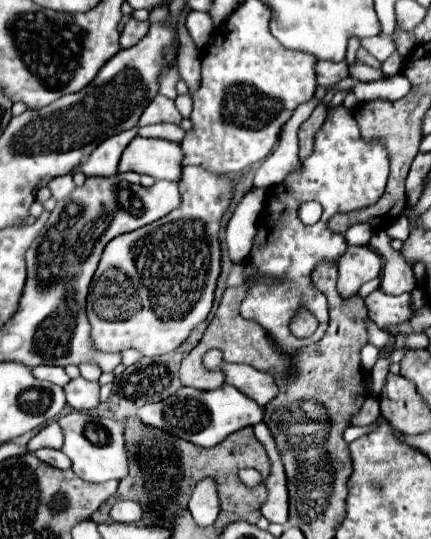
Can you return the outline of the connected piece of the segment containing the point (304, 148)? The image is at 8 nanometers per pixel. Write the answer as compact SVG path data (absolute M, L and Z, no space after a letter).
M319 104L313 110L313 114L309 116L309 120L305 120L303 126L299 128L299 156L301 156L301 160L307 160L313 154L313 140L315 140L315 134L321 124L323 124L323 104Z

